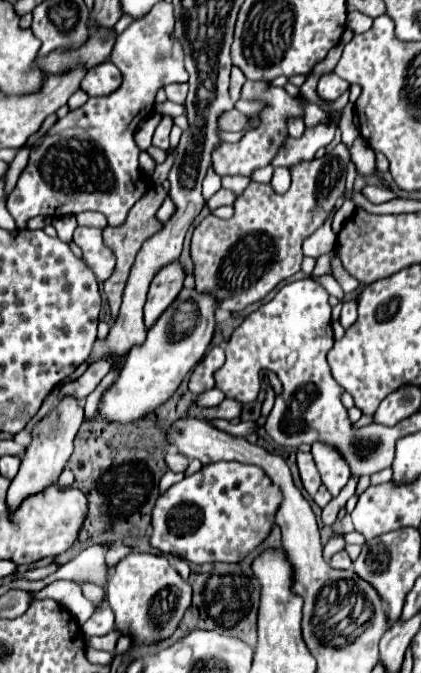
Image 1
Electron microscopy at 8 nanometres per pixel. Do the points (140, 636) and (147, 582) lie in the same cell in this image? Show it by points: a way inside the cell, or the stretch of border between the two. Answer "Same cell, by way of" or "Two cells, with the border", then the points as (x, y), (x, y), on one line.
Same cell, by way of (143, 609)

